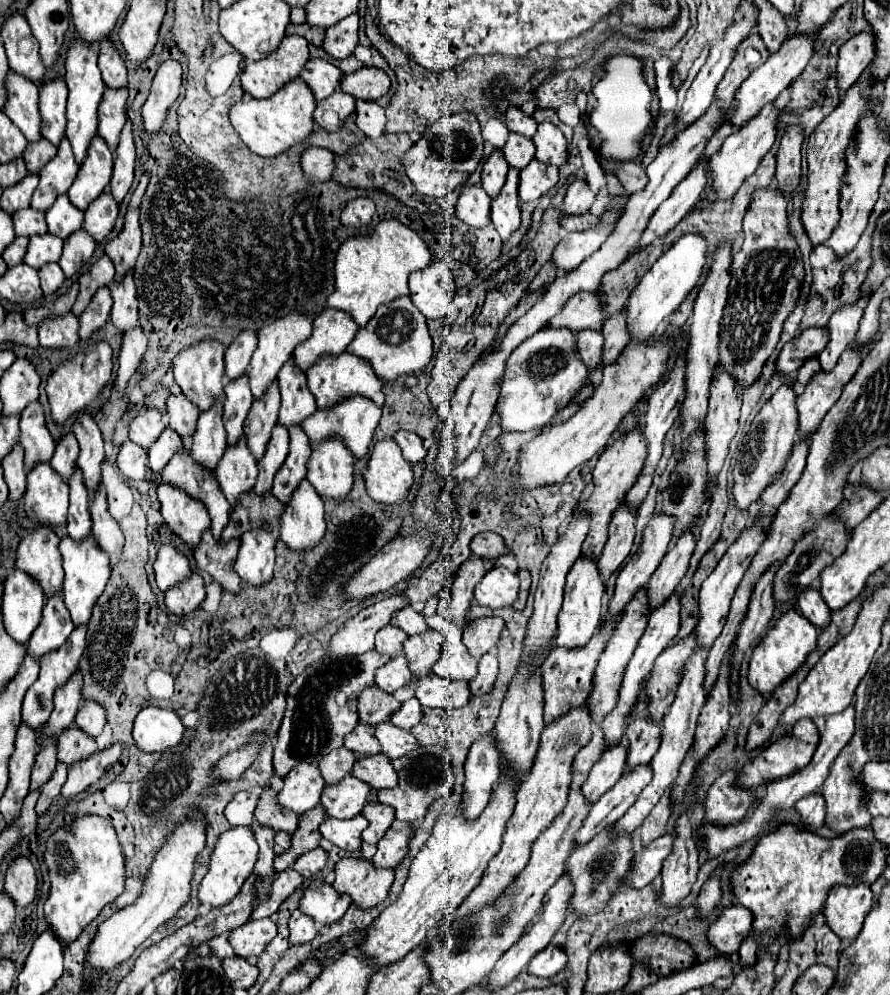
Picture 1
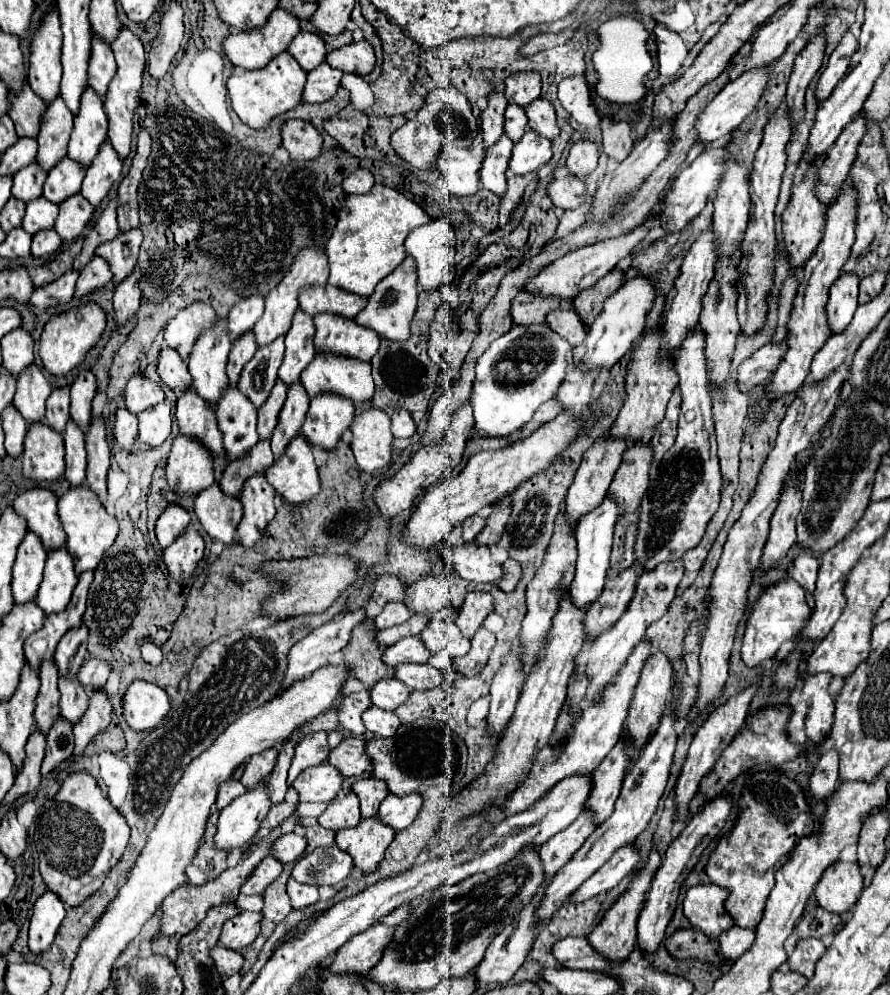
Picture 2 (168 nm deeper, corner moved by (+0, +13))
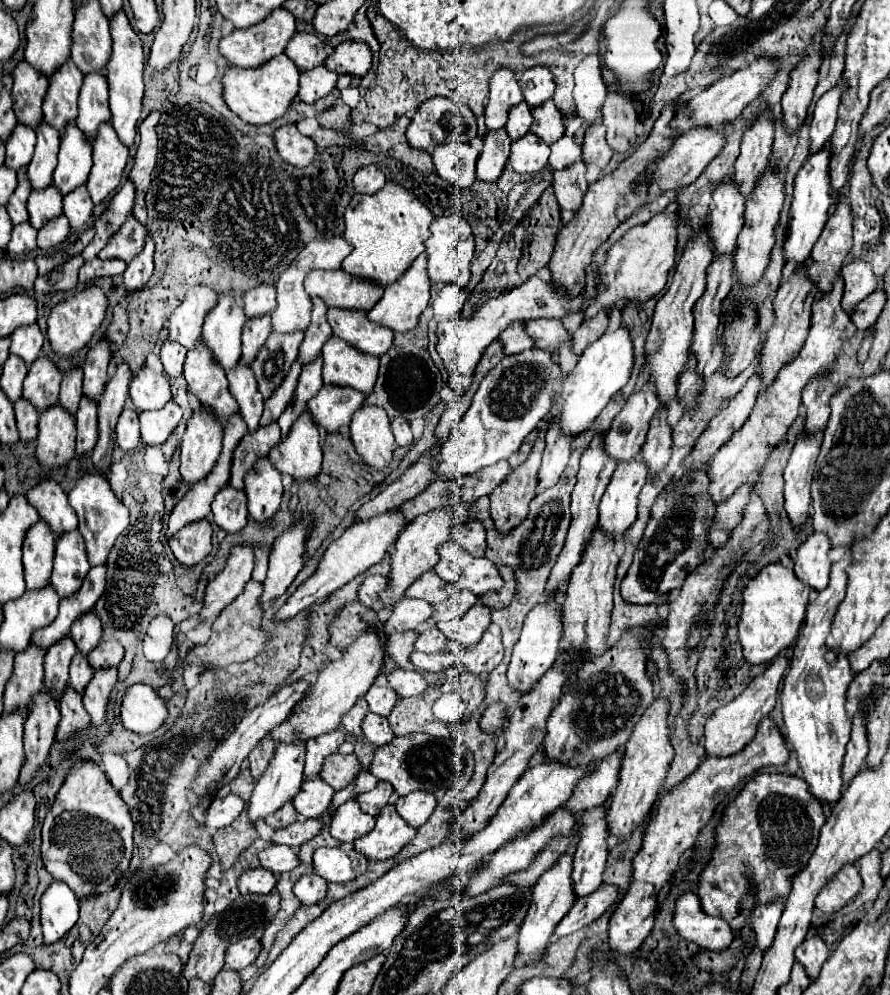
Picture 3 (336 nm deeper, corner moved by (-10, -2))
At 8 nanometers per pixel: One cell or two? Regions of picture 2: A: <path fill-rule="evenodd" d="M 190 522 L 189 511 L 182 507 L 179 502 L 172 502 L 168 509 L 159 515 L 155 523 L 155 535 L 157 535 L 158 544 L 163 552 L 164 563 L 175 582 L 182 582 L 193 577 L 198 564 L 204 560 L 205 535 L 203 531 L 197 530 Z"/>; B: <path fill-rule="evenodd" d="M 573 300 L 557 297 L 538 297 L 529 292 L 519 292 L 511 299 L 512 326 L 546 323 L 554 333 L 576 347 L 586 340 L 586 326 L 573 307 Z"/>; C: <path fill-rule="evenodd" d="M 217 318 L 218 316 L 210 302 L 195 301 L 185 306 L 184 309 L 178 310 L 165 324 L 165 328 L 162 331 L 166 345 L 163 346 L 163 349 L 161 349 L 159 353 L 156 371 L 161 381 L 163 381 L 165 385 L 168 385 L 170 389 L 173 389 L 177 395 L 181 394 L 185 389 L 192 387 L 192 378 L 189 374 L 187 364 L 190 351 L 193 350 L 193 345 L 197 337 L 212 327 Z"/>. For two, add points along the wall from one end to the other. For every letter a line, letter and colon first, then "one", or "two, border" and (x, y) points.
A: two, border (189, 523), (167, 546), (161, 549)
B: two, border (571, 308), (553, 308), (544, 317), (544, 321)
C: two, border (165, 345), (173, 348), (186, 362)

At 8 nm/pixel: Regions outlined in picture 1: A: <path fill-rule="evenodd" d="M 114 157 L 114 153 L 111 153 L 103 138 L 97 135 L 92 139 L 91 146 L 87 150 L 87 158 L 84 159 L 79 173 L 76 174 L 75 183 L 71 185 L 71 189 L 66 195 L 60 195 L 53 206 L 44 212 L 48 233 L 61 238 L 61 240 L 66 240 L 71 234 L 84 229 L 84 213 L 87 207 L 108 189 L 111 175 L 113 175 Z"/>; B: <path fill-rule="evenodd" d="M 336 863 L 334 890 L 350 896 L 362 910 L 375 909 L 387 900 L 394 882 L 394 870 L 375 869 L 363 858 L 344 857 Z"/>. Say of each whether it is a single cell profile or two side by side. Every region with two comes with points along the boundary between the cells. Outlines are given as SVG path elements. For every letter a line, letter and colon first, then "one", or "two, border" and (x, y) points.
A: two, border (66, 195), (75, 205), (83, 213)
B: one

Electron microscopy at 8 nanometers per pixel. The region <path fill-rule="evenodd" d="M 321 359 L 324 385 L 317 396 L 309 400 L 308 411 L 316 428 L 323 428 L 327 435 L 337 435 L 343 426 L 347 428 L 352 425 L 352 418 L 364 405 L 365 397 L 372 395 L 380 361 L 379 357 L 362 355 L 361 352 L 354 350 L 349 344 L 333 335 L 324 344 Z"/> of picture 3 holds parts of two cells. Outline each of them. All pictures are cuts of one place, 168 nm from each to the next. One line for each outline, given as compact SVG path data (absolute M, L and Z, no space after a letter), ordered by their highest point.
M332 335L322 348L321 359L324 385L346 387L362 392L364 397L372 395L378 377L379 357L362 355Z
M323 385L315 398L309 400L310 419L316 428L323 428L327 435L337 435L339 430L352 425L352 418L364 405L362 392L346 387L328 387Z

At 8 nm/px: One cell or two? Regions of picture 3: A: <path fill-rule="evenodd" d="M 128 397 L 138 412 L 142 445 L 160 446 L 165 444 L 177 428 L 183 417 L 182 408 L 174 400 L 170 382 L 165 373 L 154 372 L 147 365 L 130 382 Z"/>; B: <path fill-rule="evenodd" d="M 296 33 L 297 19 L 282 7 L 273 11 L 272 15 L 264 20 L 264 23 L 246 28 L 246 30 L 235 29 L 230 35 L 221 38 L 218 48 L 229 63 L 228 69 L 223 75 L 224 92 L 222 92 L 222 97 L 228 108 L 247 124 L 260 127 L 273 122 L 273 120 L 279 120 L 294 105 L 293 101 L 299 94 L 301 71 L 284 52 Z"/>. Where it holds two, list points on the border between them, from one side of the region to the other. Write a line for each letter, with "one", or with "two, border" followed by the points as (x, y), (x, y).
A: two, border (171, 400), (159, 409), (140, 411), (138, 413)
B: two, border (283, 54), (275, 55), (258, 67), (246, 68), (229, 65)

